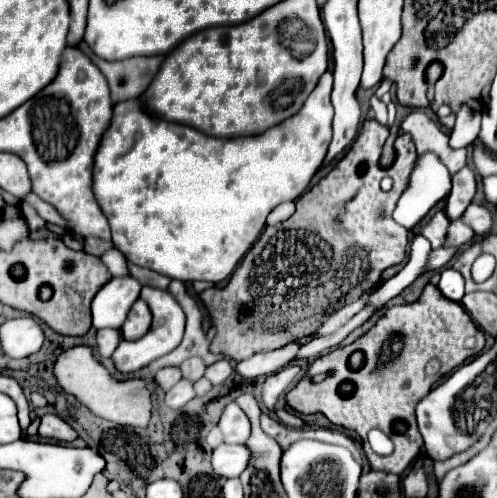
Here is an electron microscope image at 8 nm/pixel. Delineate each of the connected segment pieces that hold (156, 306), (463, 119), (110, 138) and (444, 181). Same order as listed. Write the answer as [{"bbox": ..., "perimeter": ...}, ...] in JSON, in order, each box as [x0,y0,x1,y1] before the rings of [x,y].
[{"bbox":[113,286,185,374],"perimeter":[[[145,286],[141,290],[141,298],[147,302],[147,306],[151,308],[153,314],[153,324],[149,328],[149,332],[135,340],[135,342],[121,342],[117,346],[117,350],[113,352],[113,364],[121,374],[133,374],[141,368],[145,368],[147,364],[151,364],[153,360],[169,354],[175,346],[179,346],[181,338],[183,338],[183,328],[185,328],[185,314],[181,310],[181,306],[177,304],[177,300],[167,292],[167,290],[157,290],[157,288],[149,288]]]},{"bbox":[451,104,481,148],"perimeter":[[[462,104],[456,114],[455,126],[451,130],[451,148],[465,148],[471,142],[475,142],[479,134],[479,124],[481,124],[481,114],[471,112],[467,104]]]},{"bbox":[93,70,333,284],"perimeter":[[[327,70],[295,116],[259,136],[229,140],[205,136],[191,126],[163,118],[151,118],[133,106],[133,100],[115,104],[111,128],[99,142],[93,168],[93,192],[111,224],[115,248],[123,252],[131,264],[181,282],[207,280],[217,284],[229,278],[263,232],[267,214],[281,202],[297,200],[323,164],[331,142],[331,88],[333,74]]]},{"bbox":[393,152,451,230],"perimeter":[[[423,152],[415,160],[407,188],[397,200],[393,220],[411,230],[441,198],[451,190],[451,174],[433,152]]]}]

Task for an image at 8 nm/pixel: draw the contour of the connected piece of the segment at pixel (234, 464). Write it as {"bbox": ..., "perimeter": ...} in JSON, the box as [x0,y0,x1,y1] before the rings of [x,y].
{"bbox":[211,444,251,478],"perimeter":[[[221,444],[211,454],[213,474],[223,476],[223,478],[237,478],[243,472],[243,468],[247,468],[249,458],[251,456],[245,446]]]}

